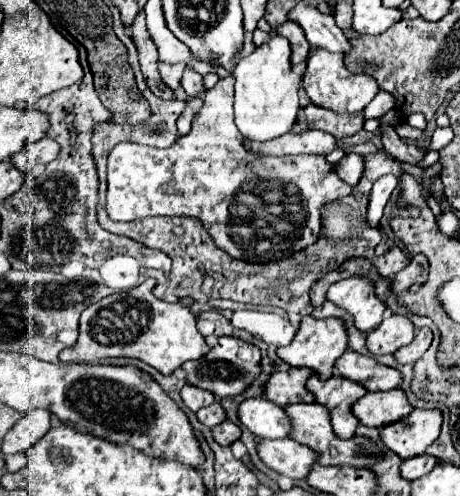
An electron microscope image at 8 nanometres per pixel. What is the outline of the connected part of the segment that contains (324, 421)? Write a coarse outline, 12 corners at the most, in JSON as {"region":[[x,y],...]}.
{"region":[[291,404],[289,438],[313,448],[319,464],[371,468],[375,444],[341,440],[321,404]]}

